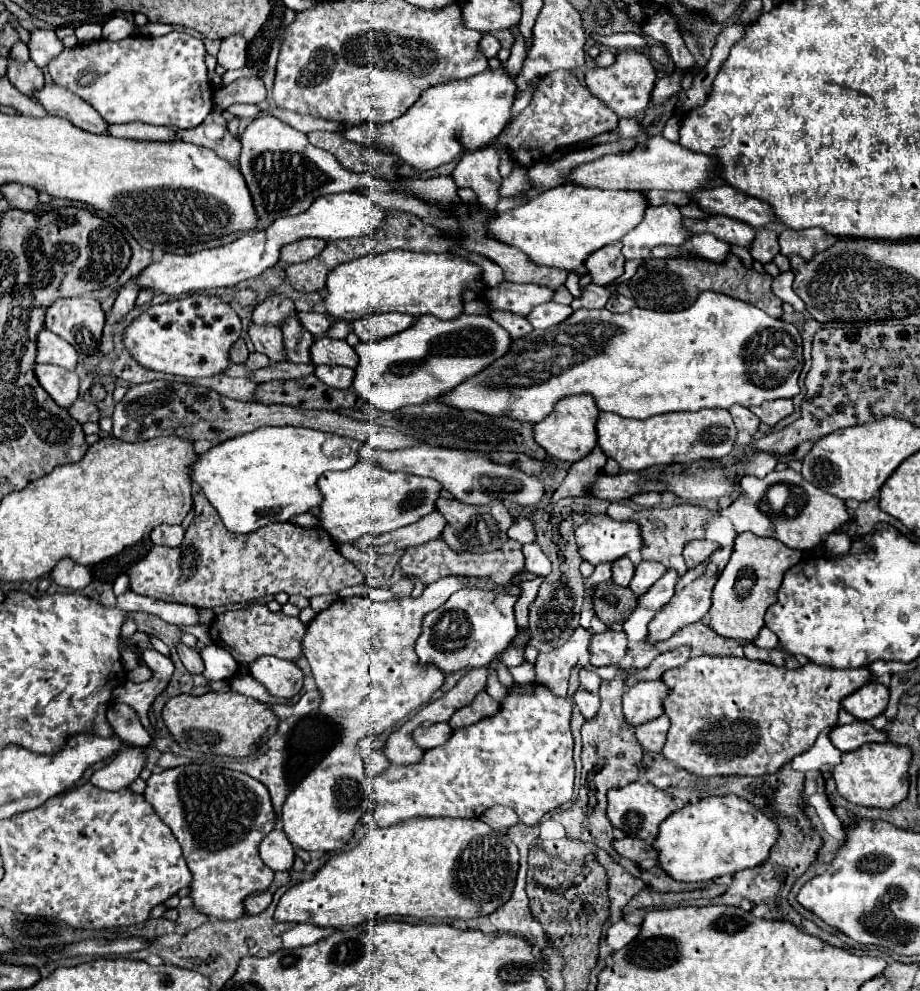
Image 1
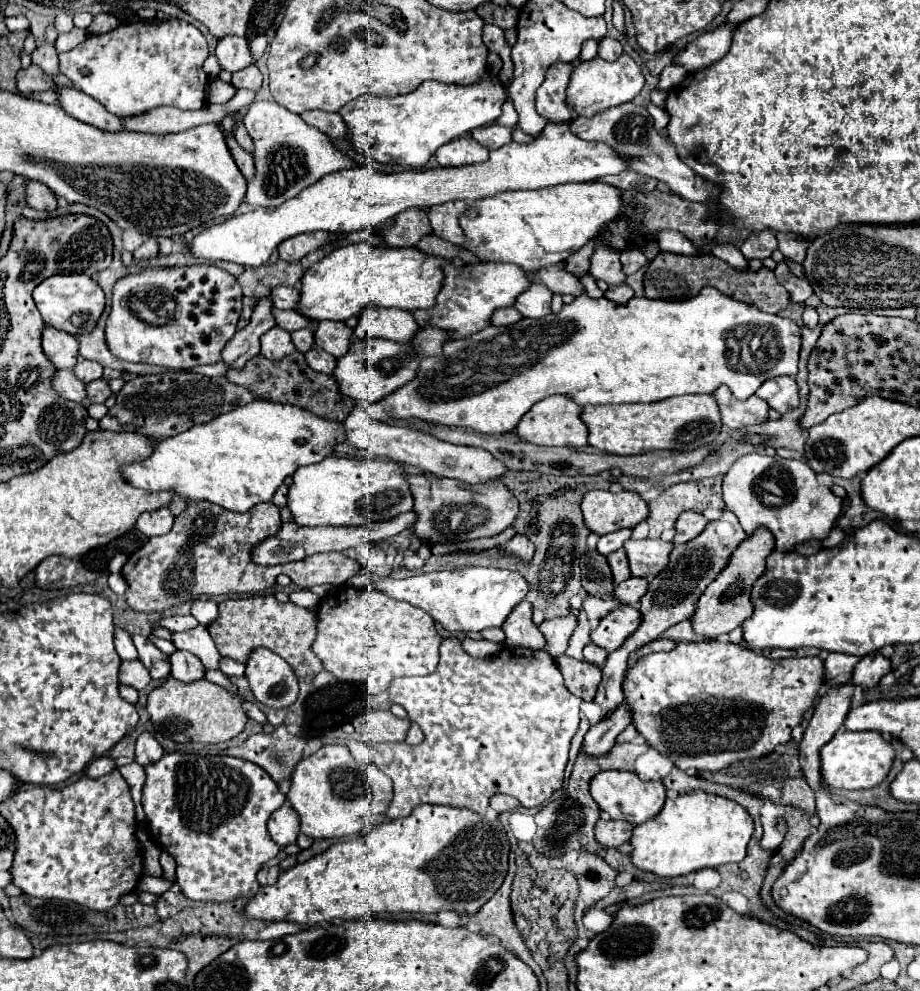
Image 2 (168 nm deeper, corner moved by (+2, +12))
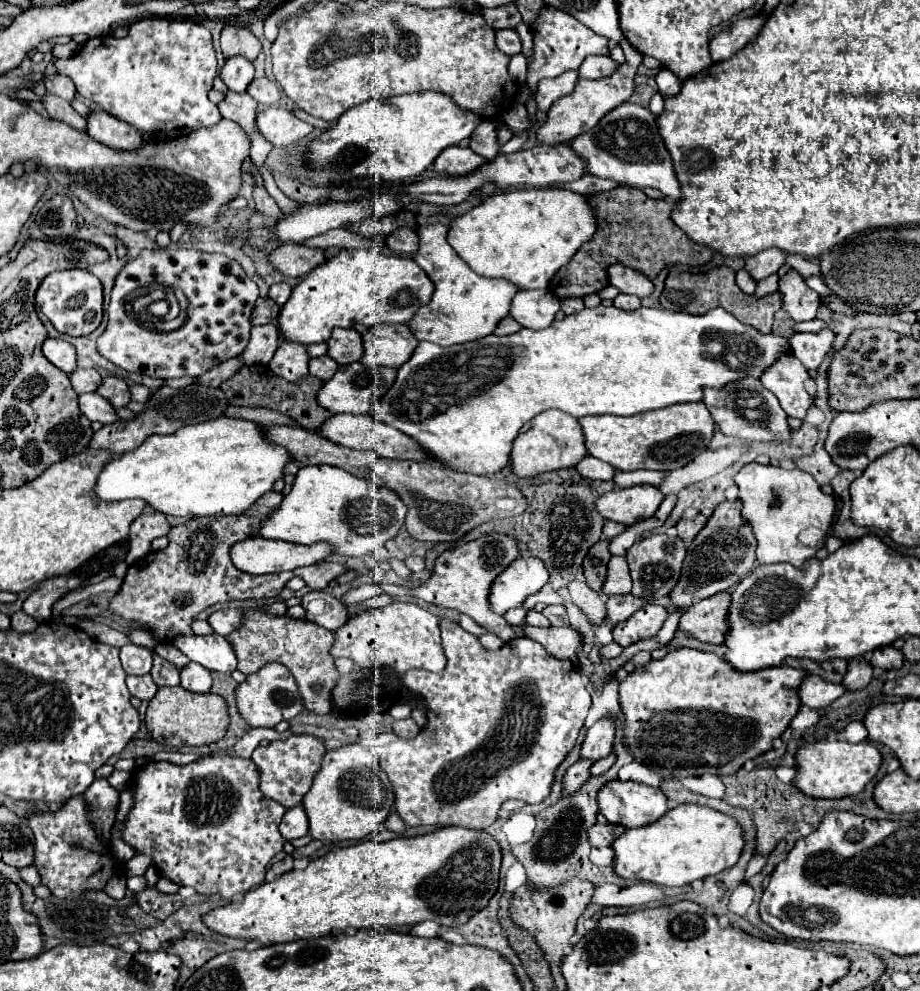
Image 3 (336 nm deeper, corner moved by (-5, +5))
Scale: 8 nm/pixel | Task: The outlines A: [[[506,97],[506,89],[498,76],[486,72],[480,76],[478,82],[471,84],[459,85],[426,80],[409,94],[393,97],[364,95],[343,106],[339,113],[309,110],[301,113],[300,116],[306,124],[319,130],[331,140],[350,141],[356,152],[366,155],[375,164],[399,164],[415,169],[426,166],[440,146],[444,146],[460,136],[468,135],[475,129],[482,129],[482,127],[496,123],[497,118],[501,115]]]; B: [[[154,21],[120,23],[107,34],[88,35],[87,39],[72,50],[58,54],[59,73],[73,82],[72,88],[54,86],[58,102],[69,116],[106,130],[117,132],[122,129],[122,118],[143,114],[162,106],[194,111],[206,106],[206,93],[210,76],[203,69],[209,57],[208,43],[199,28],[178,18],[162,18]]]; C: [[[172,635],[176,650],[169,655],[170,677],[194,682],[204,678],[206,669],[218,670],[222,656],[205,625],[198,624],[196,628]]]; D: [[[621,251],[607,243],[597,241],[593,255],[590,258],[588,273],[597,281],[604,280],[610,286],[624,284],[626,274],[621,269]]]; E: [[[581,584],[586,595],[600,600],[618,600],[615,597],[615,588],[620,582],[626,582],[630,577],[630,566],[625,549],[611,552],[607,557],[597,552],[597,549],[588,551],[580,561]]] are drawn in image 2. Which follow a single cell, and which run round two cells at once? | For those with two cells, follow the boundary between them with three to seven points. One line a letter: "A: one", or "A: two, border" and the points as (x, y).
A: two, border (338, 113), (347, 128), (347, 139)
B: two, border (73, 87), (91, 95), (109, 111), (121, 118)
C: two, border (176, 649), (190, 651), (206, 668)
D: one
E: two, border (607, 557), (606, 560), (616, 585)

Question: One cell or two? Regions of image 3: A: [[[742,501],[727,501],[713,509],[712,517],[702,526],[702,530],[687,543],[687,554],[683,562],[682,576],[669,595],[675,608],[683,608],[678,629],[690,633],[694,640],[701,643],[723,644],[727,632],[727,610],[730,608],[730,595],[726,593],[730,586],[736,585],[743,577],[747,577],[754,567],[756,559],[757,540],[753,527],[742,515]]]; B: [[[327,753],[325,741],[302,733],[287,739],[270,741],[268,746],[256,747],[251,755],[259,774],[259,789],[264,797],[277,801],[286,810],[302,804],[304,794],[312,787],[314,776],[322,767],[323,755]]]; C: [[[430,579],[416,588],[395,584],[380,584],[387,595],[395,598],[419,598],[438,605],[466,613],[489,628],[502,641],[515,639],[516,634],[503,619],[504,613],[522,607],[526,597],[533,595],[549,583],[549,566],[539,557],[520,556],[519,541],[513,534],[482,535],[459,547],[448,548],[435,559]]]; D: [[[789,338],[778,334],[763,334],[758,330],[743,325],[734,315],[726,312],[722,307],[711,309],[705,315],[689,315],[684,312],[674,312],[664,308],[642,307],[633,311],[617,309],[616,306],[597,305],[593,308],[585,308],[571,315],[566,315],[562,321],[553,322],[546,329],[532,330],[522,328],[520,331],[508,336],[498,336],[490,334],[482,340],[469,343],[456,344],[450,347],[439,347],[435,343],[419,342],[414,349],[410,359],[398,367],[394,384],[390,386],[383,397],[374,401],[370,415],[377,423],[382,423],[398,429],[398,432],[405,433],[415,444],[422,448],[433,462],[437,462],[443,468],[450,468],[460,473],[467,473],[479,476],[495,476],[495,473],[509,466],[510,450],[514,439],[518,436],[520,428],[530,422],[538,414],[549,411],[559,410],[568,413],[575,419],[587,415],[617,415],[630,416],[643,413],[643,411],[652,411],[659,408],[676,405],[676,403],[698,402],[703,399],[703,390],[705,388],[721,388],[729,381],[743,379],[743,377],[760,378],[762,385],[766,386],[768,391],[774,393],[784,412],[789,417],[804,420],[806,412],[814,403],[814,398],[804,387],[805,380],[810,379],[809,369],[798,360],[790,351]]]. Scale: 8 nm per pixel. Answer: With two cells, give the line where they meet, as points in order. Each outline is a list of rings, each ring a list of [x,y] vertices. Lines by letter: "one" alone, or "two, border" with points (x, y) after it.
A: two, border (725, 592), (722, 590), (712, 596), (696, 600), (683, 610)
B: one
C: two, border (519, 556), (491, 584), (488, 595), (490, 607), (502, 616)
D: two, border (789, 351), (784, 350), (761, 373), (760, 377)

